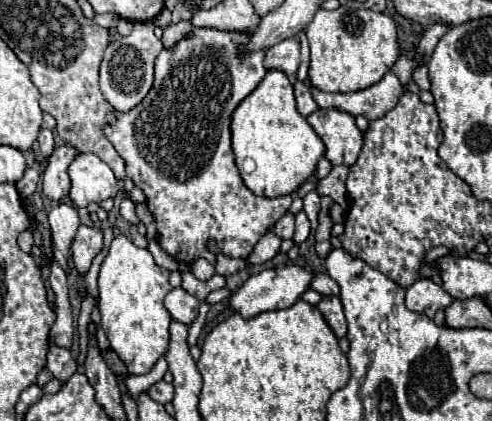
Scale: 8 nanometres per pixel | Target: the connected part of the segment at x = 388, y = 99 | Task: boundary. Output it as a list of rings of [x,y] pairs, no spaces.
[[[387,72],[377,84],[365,90],[357,90],[349,94],[331,94],[331,92],[321,92],[317,88],[311,88],[311,92],[319,108],[335,108],[351,116],[361,114],[367,120],[375,120],[385,112],[389,112],[391,108],[395,108],[395,104],[403,94],[403,86],[393,72]]]

